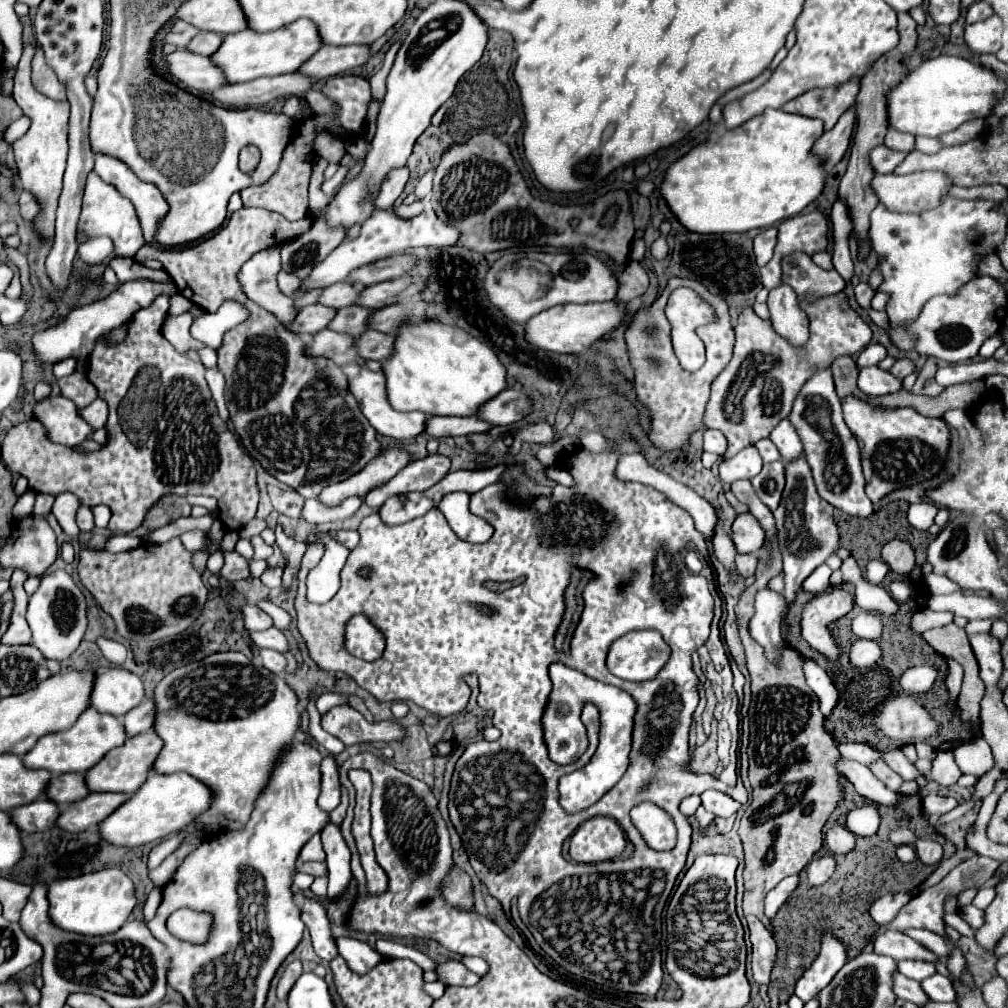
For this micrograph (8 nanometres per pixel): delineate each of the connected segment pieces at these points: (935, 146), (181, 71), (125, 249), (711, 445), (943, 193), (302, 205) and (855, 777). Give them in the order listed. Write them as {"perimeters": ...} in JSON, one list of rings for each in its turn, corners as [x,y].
{"perimeters":[[[[919,137],[917,139],[917,149],[925,151],[925,153],[937,153],[943,147],[943,143],[939,139],[927,139],[927,137]]],[[[173,51],[165,55],[165,71],[177,85],[185,85],[187,89],[213,91],[227,85],[223,73],[209,61],[209,57],[189,51]]],[[[89,173],[89,177],[87,177],[77,231],[81,235],[85,235],[87,239],[109,237],[113,241],[115,257],[135,257],[135,253],[145,245],[145,239],[143,239],[143,233],[141,233],[141,227],[139,227],[131,201],[127,197],[119,195],[119,191],[113,185],[101,181],[101,177],[97,177],[97,173]]],[[[707,429],[705,431],[705,451],[711,451],[711,453],[717,453],[717,455],[725,455],[725,449],[727,449],[727,441],[725,441],[725,435],[717,429]]],[[[939,171],[911,175],[875,175],[871,189],[889,211],[925,211],[937,207],[949,193],[949,179]]],[[[311,117],[303,123],[297,123],[295,127],[295,137],[287,145],[281,165],[273,177],[257,187],[247,187],[241,191],[243,197],[243,207],[261,207],[267,211],[277,211],[289,221],[299,221],[301,217],[307,217],[309,205],[307,205],[307,185],[309,185],[309,175],[311,175],[311,155],[313,155],[313,139],[319,131],[329,129],[331,117]]],[[[843,757],[837,761],[837,769],[853,783],[859,795],[871,799],[877,805],[897,805],[899,793],[889,791],[865,765]]]]}

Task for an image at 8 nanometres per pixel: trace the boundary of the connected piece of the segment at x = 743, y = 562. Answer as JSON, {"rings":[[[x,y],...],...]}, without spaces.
{"rings":[[[737,555],[735,557],[735,569],[741,577],[751,577],[757,567],[757,557],[755,555]]]}

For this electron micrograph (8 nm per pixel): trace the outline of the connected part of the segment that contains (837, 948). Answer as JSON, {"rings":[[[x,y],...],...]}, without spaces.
{"rings":[[[825,929],[821,935],[821,949],[809,971],[803,973],[803,977],[795,985],[795,995],[807,1003],[817,993],[831,983],[831,979],[837,975],[837,971],[847,963],[847,949],[843,941],[839,941],[831,929]]]}

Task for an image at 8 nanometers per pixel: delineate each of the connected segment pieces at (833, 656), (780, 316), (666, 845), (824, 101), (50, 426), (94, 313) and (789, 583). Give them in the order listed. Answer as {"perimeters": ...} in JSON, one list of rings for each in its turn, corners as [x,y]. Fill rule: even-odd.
{"perimeters":[[[[827,589],[805,605],[801,619],[803,639],[819,651],[825,659],[837,661],[841,657],[841,647],[831,637],[828,626],[845,616],[853,608],[853,597],[843,589]]],[[[783,283],[781,287],[769,291],[767,307],[777,335],[785,337],[791,345],[805,345],[805,341],[809,341],[809,317],[799,307],[797,295],[789,285]]],[[[649,801],[639,803],[631,809],[631,819],[649,847],[653,847],[655,851],[673,849],[677,831],[669,813],[665,813],[661,807]]],[[[849,81],[841,87],[831,87],[831,89],[813,89],[789,101],[783,107],[783,111],[797,113],[797,115],[811,117],[811,119],[821,119],[823,129],[829,131],[833,129],[837,119],[847,109],[851,109],[857,93],[859,93],[859,81]]],[[[61,395],[37,401],[33,417],[47,429],[51,441],[67,447],[81,445],[91,433],[95,433],[95,429],[85,423],[83,417],[79,417],[79,409],[73,405],[73,401]]],[[[137,279],[137,281],[127,281],[121,283],[117,291],[113,291],[107,299],[73,309],[69,313],[67,319],[63,319],[59,325],[49,327],[45,331],[39,331],[33,335],[33,347],[35,347],[35,355],[41,363],[53,365],[65,357],[89,357],[91,349],[95,347],[95,341],[103,335],[109,333],[111,329],[115,329],[117,325],[121,325],[123,321],[127,321],[135,311],[149,307],[159,295],[167,295],[171,297],[175,293],[175,285],[171,281],[151,281],[151,279]]],[[[801,455],[797,461],[785,461],[785,479],[787,479],[785,493],[773,515],[777,521],[779,551],[783,555],[783,571],[785,571],[783,595],[789,605],[795,599],[795,593],[801,587],[801,583],[821,563],[825,563],[825,559],[839,547],[839,533],[833,521],[833,505],[829,505],[817,495],[805,455]]]]}

